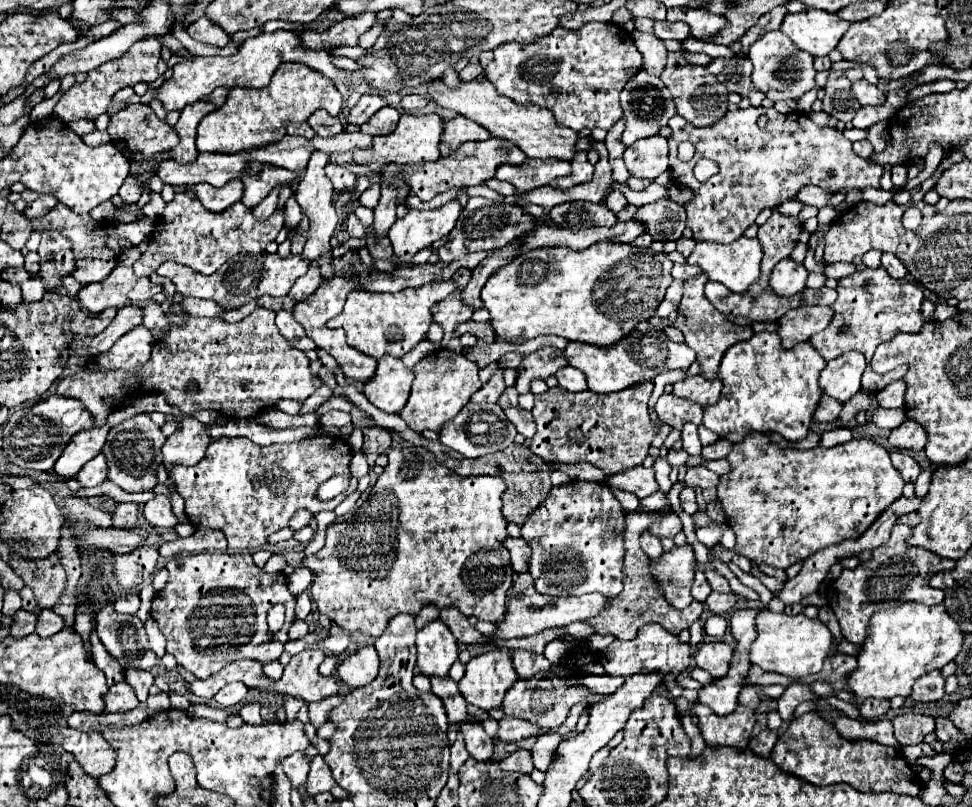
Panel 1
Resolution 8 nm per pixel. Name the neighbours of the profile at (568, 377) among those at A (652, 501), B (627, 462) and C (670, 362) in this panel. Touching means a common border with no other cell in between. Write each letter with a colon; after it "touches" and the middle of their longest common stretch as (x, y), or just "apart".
A: apart
B: touches (572, 391)
C: touches (582, 371)

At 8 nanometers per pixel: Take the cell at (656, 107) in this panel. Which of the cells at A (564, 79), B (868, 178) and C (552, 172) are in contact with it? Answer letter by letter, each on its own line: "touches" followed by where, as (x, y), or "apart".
A: touches (622, 88)
B: touches (671, 118)
C: apart

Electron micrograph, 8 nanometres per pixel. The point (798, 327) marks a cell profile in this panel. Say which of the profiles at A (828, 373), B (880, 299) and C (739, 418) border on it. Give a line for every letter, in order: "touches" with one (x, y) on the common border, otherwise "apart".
A: apart
B: touches (827, 325)
C: touches (792, 346)

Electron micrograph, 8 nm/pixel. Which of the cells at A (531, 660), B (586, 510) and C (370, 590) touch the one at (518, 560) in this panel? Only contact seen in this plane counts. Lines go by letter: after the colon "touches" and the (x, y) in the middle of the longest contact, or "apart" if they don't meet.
A: apart
B: touches (530, 549)
C: touches (509, 556)

